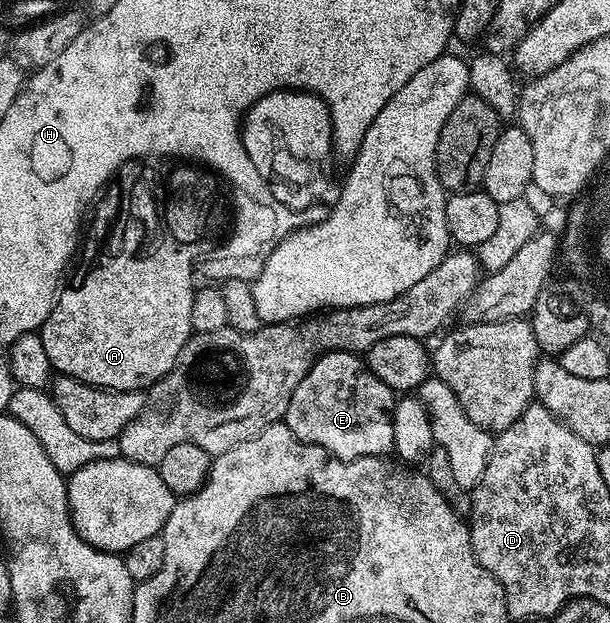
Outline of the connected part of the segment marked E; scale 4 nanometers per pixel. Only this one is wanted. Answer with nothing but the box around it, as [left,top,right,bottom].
[283,352,394,460]

